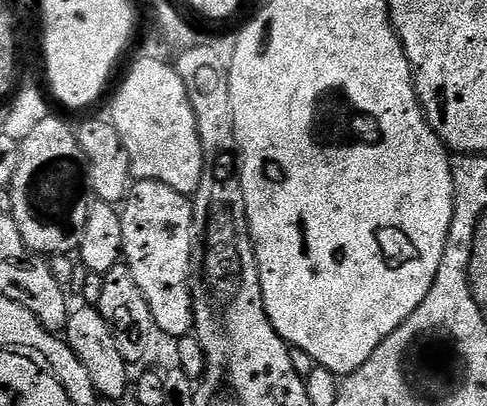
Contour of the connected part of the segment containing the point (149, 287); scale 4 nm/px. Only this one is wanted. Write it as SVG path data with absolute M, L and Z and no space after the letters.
M134 180L120 210L123 223L123 263L131 271L147 307L151 307L151 319L156 332L166 333L172 339L188 337L193 333L193 202L186 194L167 187L158 181Z

